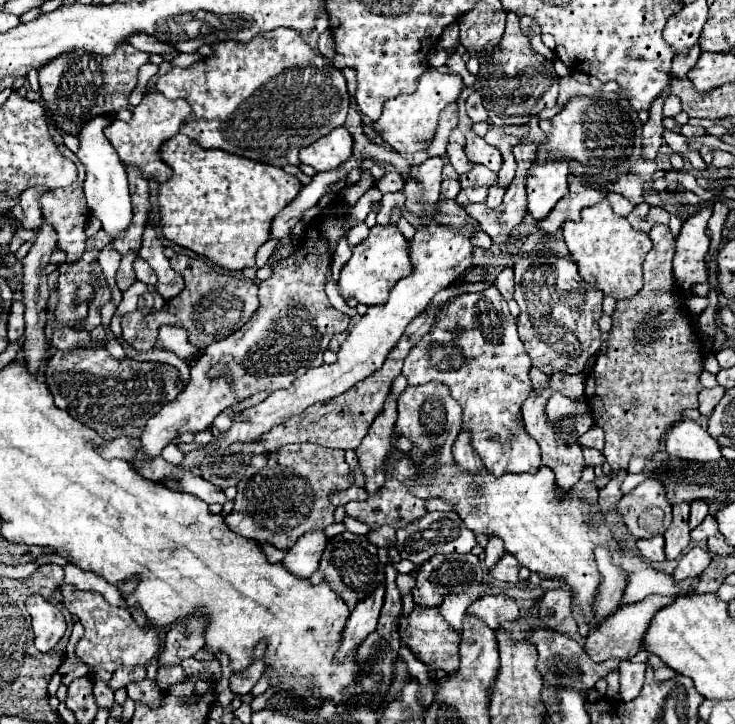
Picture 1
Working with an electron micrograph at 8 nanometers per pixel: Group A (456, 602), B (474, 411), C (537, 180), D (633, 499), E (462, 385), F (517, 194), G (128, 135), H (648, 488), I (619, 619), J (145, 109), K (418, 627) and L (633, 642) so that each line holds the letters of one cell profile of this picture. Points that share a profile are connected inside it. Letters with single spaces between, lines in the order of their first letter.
A
B E
C
D H
F
G J
I L
K

